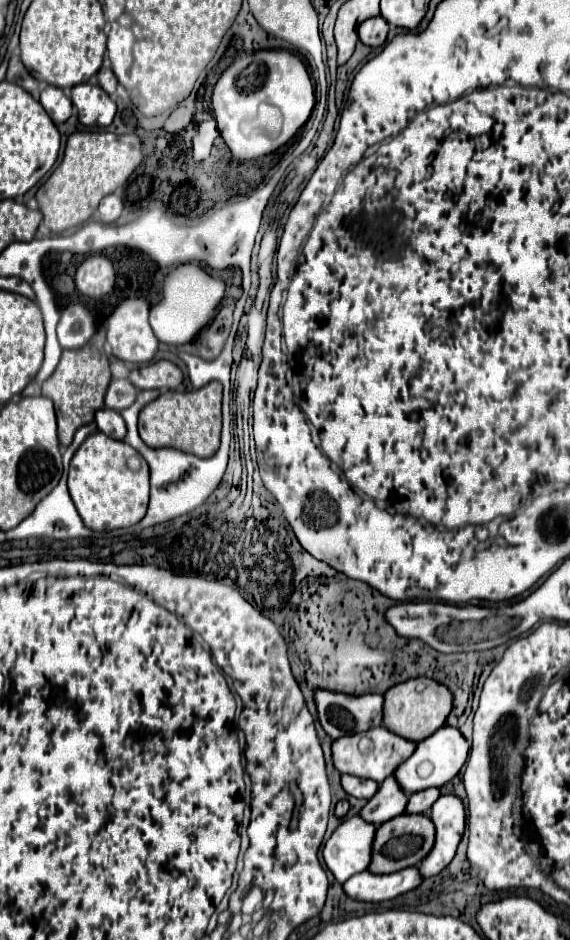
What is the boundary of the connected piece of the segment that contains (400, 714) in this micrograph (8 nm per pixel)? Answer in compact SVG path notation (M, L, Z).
M428 677L410 679L406 683L394 685L384 695L384 725L392 733L418 743L430 737L434 731L438 731L446 723L446 717L452 711L452 703L454 703L454 695L446 685Z

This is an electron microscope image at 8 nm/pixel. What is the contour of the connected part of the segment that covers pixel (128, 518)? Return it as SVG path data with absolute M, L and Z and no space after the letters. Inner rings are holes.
M92 433L72 457L68 489L88 529L110 531L130 527L136 525L148 509L148 465L128 443L110 439L104 433Z

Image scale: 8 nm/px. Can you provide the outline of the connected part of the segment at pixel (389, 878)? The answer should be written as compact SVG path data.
M416 865L390 875L374 875L370 871L362 871L360 875L356 873L344 883L344 891L348 897L358 901L380 903L380 901L394 899L406 891L412 891L420 883L422 883L422 873Z

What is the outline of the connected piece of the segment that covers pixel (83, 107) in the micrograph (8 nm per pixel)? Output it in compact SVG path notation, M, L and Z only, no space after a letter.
M82 83L72 87L70 99L78 109L82 125L108 127L116 115L116 103L96 83Z

